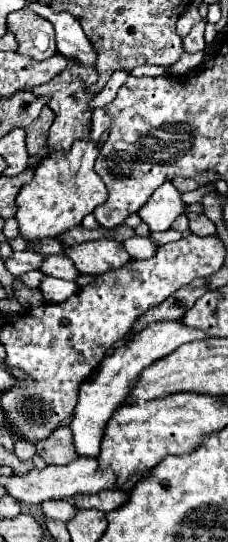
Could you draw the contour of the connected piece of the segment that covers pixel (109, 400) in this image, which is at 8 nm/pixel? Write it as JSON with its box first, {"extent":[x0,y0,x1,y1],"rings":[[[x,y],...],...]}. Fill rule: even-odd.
{"extent":[69,321,205,457],"rings":[[[159,321],[159,323],[145,327],[143,331],[135,333],[131,337],[131,341],[127,341],[127,345],[115,349],[113,355],[105,357],[101,361],[101,365],[93,371],[91,379],[83,381],[81,391],[79,391],[79,403],[75,407],[75,415],[73,415],[73,421],[69,425],[73,431],[77,455],[81,455],[81,457],[97,457],[99,455],[105,427],[107,427],[113,411],[121,403],[127,401],[127,395],[135,387],[143,369],[151,367],[153,361],[173,353],[183,343],[197,341],[197,339],[205,339],[205,333],[201,333],[197,329],[185,329],[179,321]]]}

